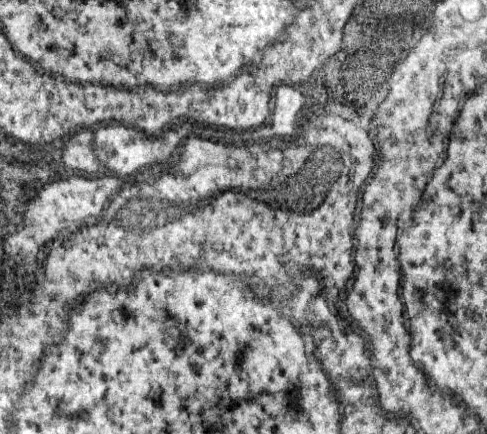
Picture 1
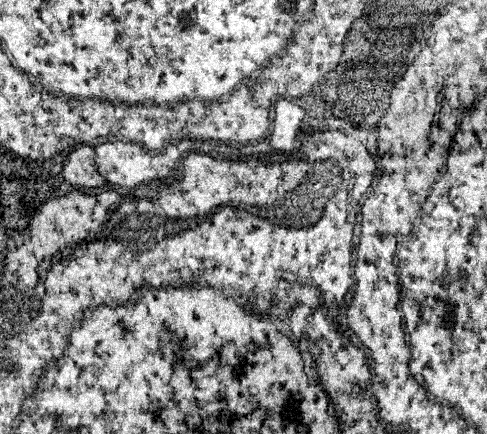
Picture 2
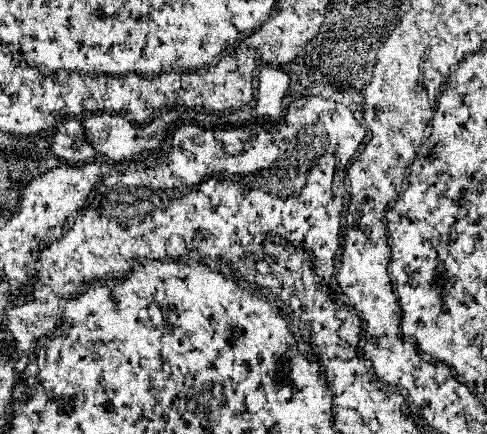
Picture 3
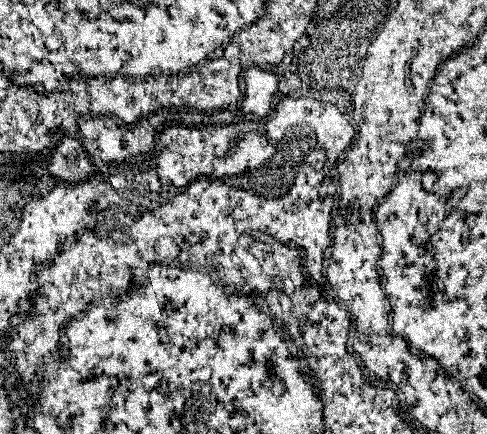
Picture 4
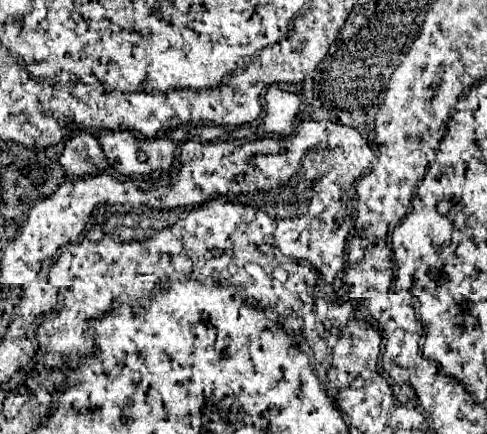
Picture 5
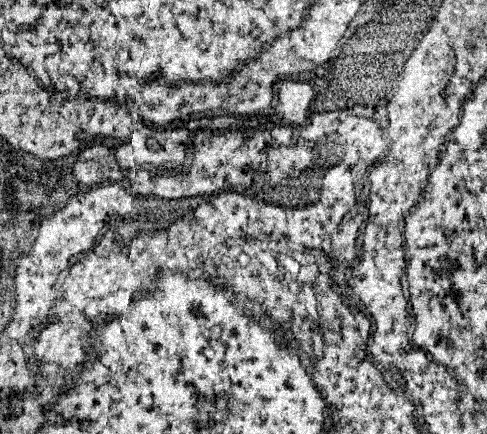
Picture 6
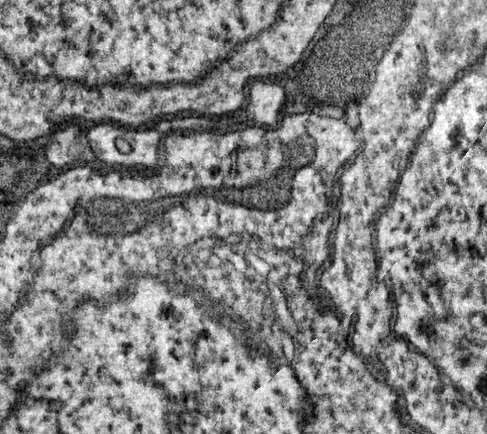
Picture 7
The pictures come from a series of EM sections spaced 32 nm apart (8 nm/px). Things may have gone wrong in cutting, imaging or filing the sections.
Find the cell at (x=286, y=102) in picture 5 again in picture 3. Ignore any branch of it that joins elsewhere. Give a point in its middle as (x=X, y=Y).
(x=274, y=84)

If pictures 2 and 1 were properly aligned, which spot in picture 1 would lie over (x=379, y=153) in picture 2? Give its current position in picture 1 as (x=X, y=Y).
(x=380, y=139)

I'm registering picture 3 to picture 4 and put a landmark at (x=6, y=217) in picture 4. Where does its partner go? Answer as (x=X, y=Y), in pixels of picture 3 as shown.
(x=10, y=197)

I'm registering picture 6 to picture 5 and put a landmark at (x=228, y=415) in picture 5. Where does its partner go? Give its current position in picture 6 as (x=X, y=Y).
(x=217, y=405)

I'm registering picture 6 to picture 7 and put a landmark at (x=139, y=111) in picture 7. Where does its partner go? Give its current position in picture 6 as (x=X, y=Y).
(x=168, y=110)

